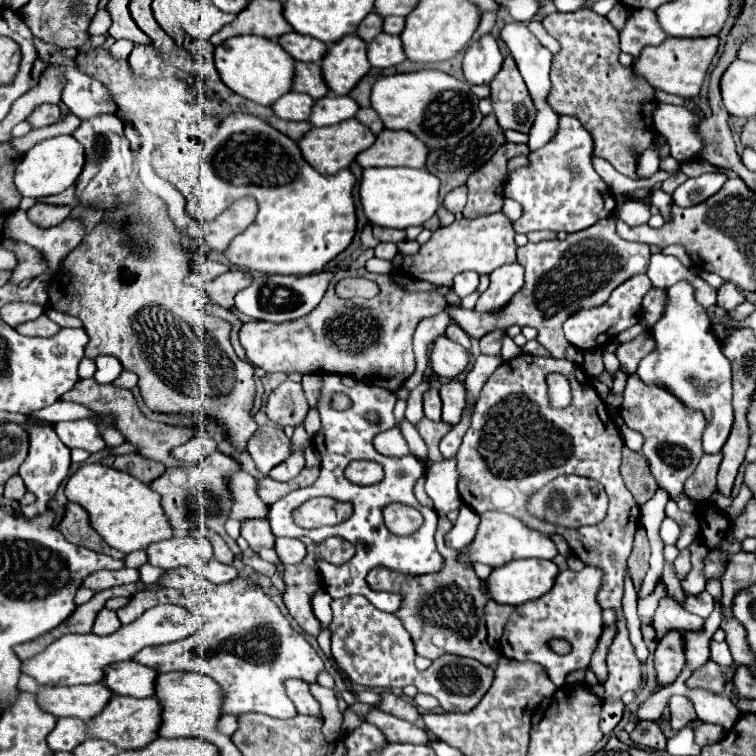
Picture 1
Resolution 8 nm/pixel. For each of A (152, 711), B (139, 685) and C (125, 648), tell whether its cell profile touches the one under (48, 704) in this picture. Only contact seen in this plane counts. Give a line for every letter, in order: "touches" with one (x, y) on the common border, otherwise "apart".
A: touches (102, 709)
B: touches (107, 686)
C: touches (56, 685)

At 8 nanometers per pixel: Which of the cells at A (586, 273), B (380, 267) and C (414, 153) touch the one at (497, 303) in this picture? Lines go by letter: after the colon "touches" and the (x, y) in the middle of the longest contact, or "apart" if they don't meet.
A: touches (510, 299)
B: apart
C: apart

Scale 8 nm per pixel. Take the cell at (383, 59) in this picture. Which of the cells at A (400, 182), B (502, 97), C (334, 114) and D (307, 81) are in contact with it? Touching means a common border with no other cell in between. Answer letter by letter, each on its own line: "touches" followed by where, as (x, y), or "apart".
A: apart
B: apart
C: apart
D: apart

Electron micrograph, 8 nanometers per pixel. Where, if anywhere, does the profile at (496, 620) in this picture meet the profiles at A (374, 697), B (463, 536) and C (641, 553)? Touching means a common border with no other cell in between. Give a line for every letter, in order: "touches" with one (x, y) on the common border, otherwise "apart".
A: apart
B: apart
C: apart

